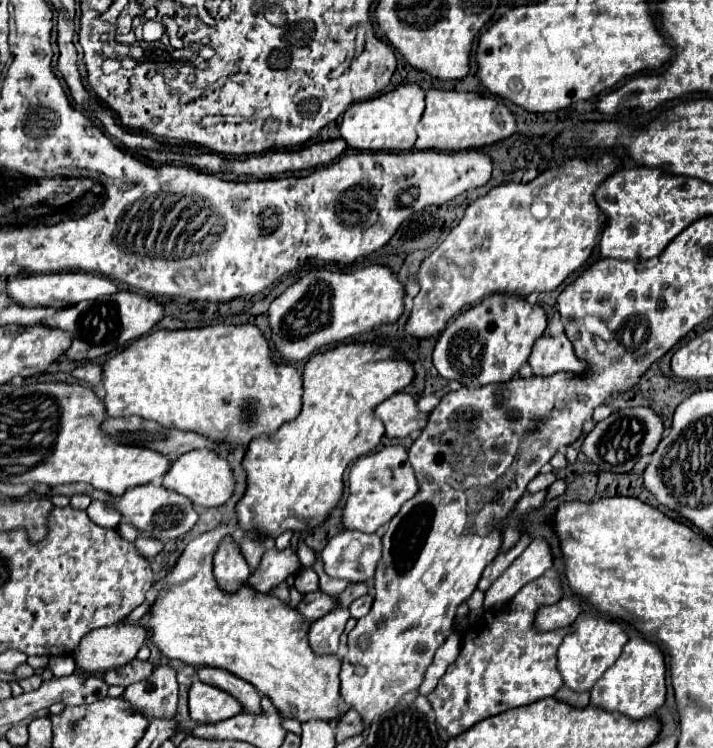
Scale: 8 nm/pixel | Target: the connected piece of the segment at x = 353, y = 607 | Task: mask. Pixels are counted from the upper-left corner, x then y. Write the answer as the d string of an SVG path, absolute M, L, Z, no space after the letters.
M363 595L363 597L355 599L355 601L349 605L351 617L361 619L363 615L367 615L367 613L369 613L369 609L371 609L371 603L373 603L373 597L371 597L371 595Z

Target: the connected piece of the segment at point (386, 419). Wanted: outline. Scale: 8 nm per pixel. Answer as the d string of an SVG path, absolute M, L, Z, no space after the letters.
M395 393L383 401L375 413L385 425L385 435L391 439L407 437L411 431L423 429L429 419L429 413L421 413L417 399L409 393Z

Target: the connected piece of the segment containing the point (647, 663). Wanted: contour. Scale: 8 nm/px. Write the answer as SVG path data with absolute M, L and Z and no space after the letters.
M633 637L625 643L615 667L609 667L607 675L595 683L591 689L591 703L607 711L619 711L631 719L643 719L655 715L655 711L665 703L665 655L663 651L645 637Z

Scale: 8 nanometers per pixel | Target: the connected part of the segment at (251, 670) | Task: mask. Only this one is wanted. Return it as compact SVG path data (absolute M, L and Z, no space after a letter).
M221 523L221 525L217 525L215 529L211 529L211 531L203 533L203 535L199 535L197 539L193 539L193 541L187 545L187 549L183 551L183 555L179 557L177 565L175 565L171 571L167 571L165 579L161 579L161 581L155 583L155 589L159 591L159 597L157 597L157 601L155 601L155 605L153 605L151 613L149 613L149 617L143 619L143 625L145 625L147 631L151 633L153 643L155 643L155 645L161 649L161 653L167 655L169 659L179 659L179 661L189 663L189 665L193 665L193 667L219 667L219 669L225 669L225 671L229 671L229 673L233 673L233 675L245 679L245 681L251 683L261 695L265 695L265 697L271 699L273 707L281 713L281 717L293 717L293 719L297 719L299 723L305 723L305 721L311 721L311 719L321 719L321 721L335 721L335 719L341 719L341 717L345 715L345 711L339 709L341 695L339 695L339 677L337 677L337 673L341 671L341 669L339 669L339 667L341 667L341 665L339 665L341 661L337 659L337 655L317 655L317 653L311 649L309 639L307 639L307 633L309 633L309 625L311 625L311 623L307 623L307 619L303 619L303 617L299 615L299 611L291 609L289 605L285 605L285 603L279 601L277 597L273 597L273 595L257 595L249 585L243 585L235 595L229 595L229 593L219 591L219 587L217 587L215 579L213 579L213 555L215 555L215 551L217 551L219 543L223 541L223 537L227 537L227 535L229 535L235 543L239 543L239 545L243 543L243 537L239 537L239 535L249 535L249 547L273 547L273 545L275 545L271 537L259 539L259 533L257 533L255 529L243 529L243 527L239 527L237 523Z

